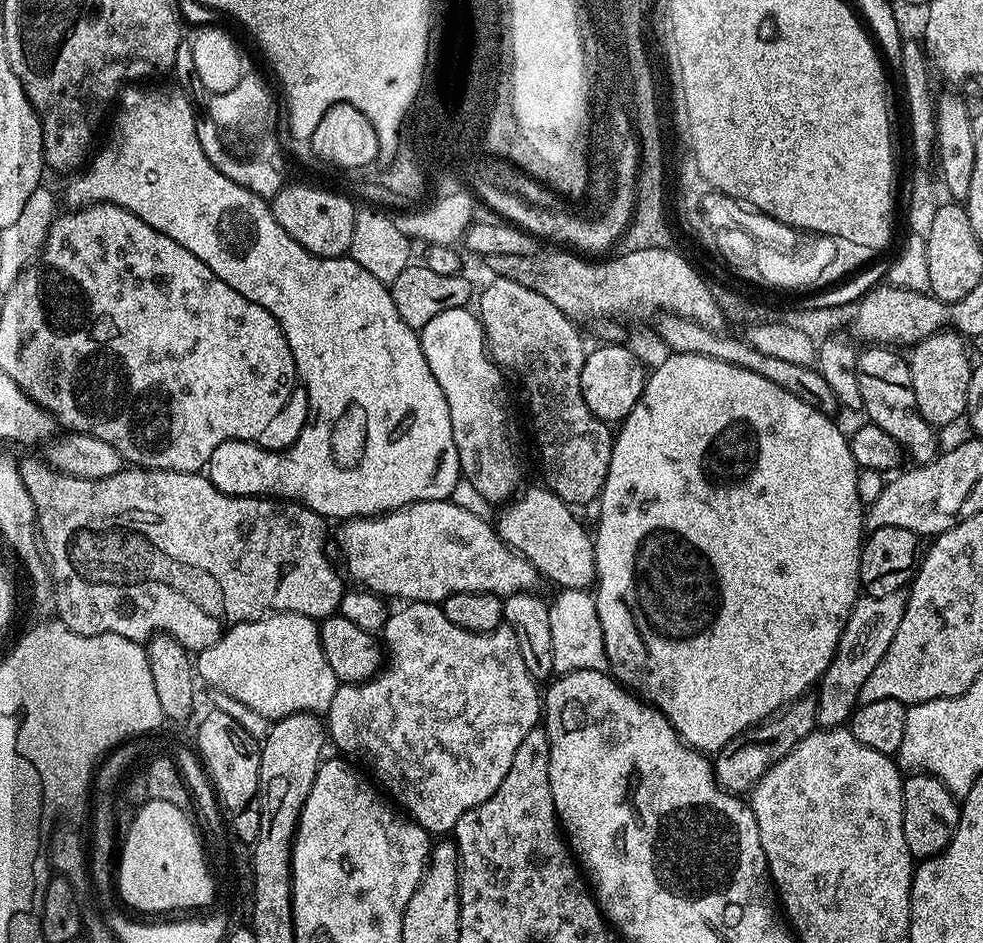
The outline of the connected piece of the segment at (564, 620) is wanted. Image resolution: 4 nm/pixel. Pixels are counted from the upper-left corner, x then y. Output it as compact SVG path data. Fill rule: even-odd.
M561 589L555 600L549 603L551 650L554 654L553 673L564 675L574 670L609 669L608 655L605 652L605 640L598 618L595 597L585 589Z

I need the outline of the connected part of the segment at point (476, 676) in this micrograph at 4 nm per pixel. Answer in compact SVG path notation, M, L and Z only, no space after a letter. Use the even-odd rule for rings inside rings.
M411 601L406 605L403 605L398 611L396 609L389 615L383 629L382 629L382 642L385 649L385 666L376 673L371 679L364 681L363 684L343 684L337 685L334 699L330 702L326 713L326 730L329 739L344 752L360 756L374 772L373 777L389 792L389 795L403 808L403 811L407 813L411 819L416 823L421 824L429 834L437 834L436 832L444 832L440 834L448 834L455 829L458 818L462 818L462 814L466 814L466 810L470 810L474 806L478 806L482 802L486 802L494 794L494 790L498 790L498 786L502 786L502 778L506 778L506 770L510 770L510 762L514 762L514 750L518 750L519 744L522 742L522 738L526 738L526 734L530 734L530 730L537 727L542 720L542 692L538 687L538 682L530 674L530 670L526 670L526 661L522 658L522 650L518 650L518 638L514 634L514 630L507 626L501 626L493 630L493 632L487 632L486 634L474 634L472 631L463 630L460 626L455 626L454 622L450 622L445 616L445 612L441 605L430 603L418 603Z

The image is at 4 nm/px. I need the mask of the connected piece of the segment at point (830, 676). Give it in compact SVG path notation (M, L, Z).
M907 591L881 596L861 595L852 612L848 615L846 626L842 630L842 638L836 647L836 653L820 679L816 697L816 723L820 728L838 728L851 721L852 714L860 704L860 691L874 671L874 666L882 662L882 654L886 654L886 646L890 646L890 638L894 638L898 630L898 622L902 622L902 614L908 601Z

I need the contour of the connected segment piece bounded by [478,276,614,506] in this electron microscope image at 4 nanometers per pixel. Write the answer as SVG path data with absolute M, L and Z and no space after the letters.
M498 276L489 281L480 296L480 308L478 307L488 355L492 357L493 364L511 379L513 376L524 391L528 416L532 419L532 432L536 435L536 448L540 451L540 464L548 479L545 480L547 487L569 506L588 504L591 500L593 503L604 489L606 474L610 470L614 432L613 429L608 429L611 427L605 421L594 415L590 406L586 406L586 398L582 398L582 366L586 347L584 348L584 340L576 329L579 327L566 314L562 314L562 310L558 310L558 306L554 306L550 298L542 298L542 294L536 291L518 286L518 282L510 282L510 278Z

